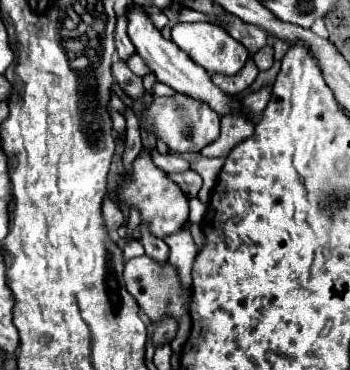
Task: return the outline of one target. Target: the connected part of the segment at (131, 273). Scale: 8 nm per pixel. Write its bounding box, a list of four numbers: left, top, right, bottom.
[123,256,192,341]

